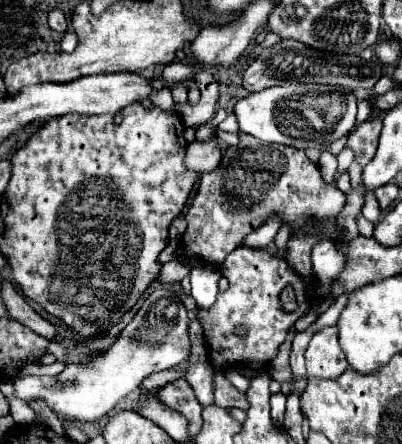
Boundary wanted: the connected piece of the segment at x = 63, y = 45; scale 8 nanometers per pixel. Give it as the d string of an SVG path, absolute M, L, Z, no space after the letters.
M67 30L60 42L60 49L67 53L71 53L75 50L78 44L78 38L73 31Z

